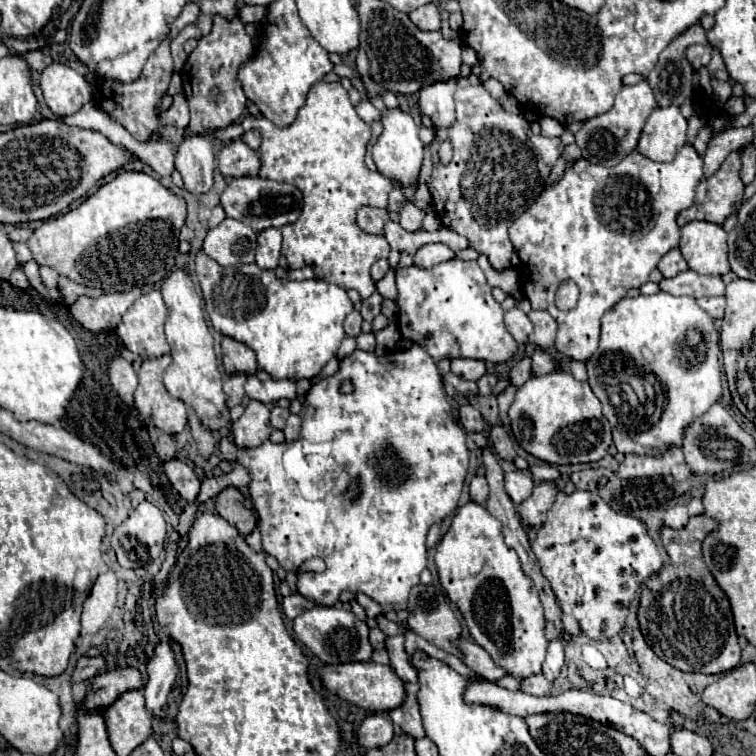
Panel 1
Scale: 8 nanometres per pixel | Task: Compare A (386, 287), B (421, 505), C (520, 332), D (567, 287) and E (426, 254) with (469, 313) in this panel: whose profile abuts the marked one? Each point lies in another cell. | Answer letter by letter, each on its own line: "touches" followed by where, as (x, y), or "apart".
A: touches (396, 285)
B: touches (425, 350)
C: touches (508, 330)
D: apart
E: touches (433, 265)

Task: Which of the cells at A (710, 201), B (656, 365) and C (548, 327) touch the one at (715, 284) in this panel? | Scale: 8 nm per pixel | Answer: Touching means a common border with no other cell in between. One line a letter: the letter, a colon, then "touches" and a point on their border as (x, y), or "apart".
A: apart
B: touches (678, 295)
C: apart

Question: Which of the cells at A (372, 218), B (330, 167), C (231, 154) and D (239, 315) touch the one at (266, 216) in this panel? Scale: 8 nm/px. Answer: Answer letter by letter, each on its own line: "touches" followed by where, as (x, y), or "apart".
A: apart
B: touches (289, 184)
C: touches (241, 176)
D: apart

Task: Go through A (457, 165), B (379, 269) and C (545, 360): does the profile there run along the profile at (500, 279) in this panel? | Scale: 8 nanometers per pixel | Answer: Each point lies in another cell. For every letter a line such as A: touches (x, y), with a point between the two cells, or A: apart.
A: touches (491, 264)
B: apart
C: apart

